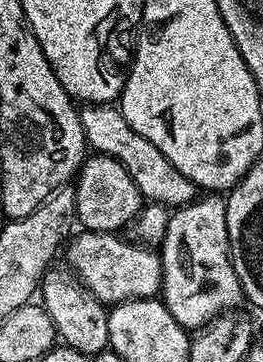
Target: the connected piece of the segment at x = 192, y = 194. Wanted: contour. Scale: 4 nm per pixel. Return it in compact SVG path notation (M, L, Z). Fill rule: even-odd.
M86 104L80 114L86 146L94 154L123 163L127 175L131 175L135 187L139 187L146 202L157 201L161 205L180 207L197 200L197 184L187 179L187 175L183 175L183 171L179 171L179 167L175 167L175 163L171 163L171 159L167 159L167 155L163 155L163 151L159 151L159 147L155 147L151 139L143 139L139 131L130 127L120 108L112 104Z

